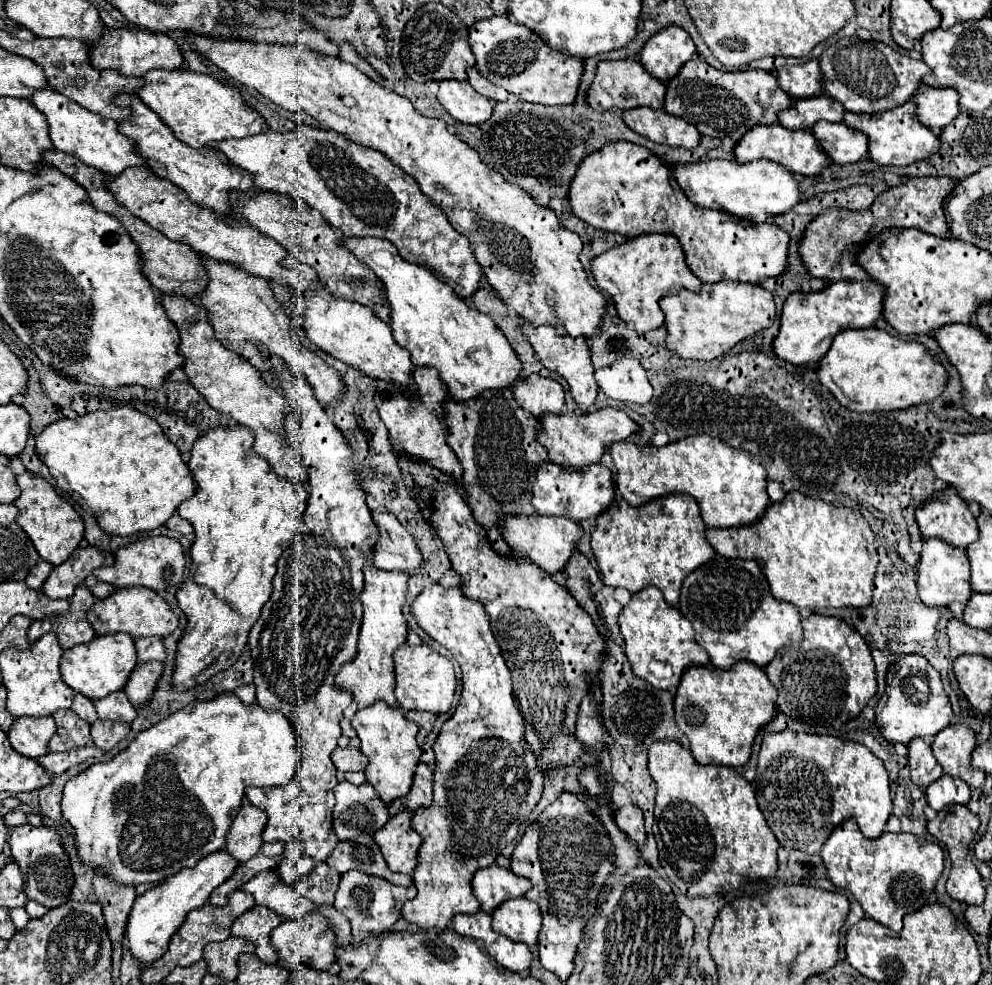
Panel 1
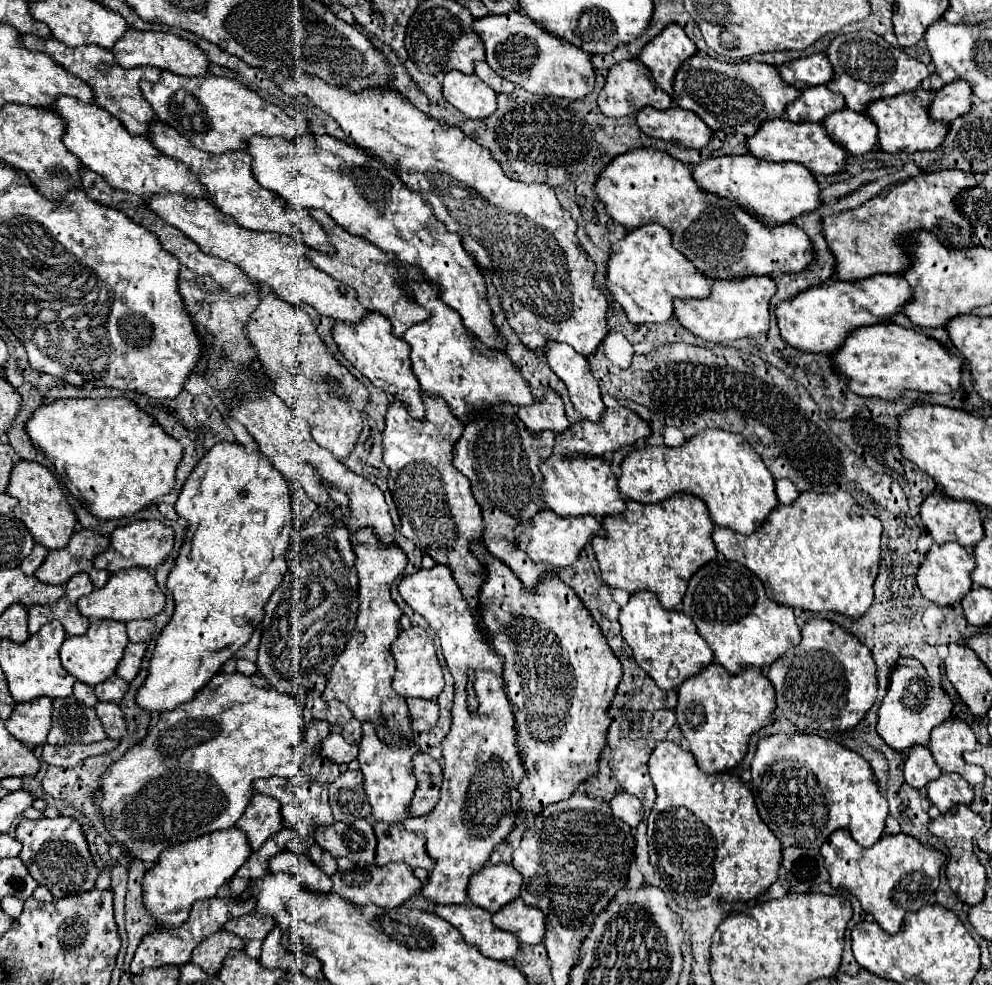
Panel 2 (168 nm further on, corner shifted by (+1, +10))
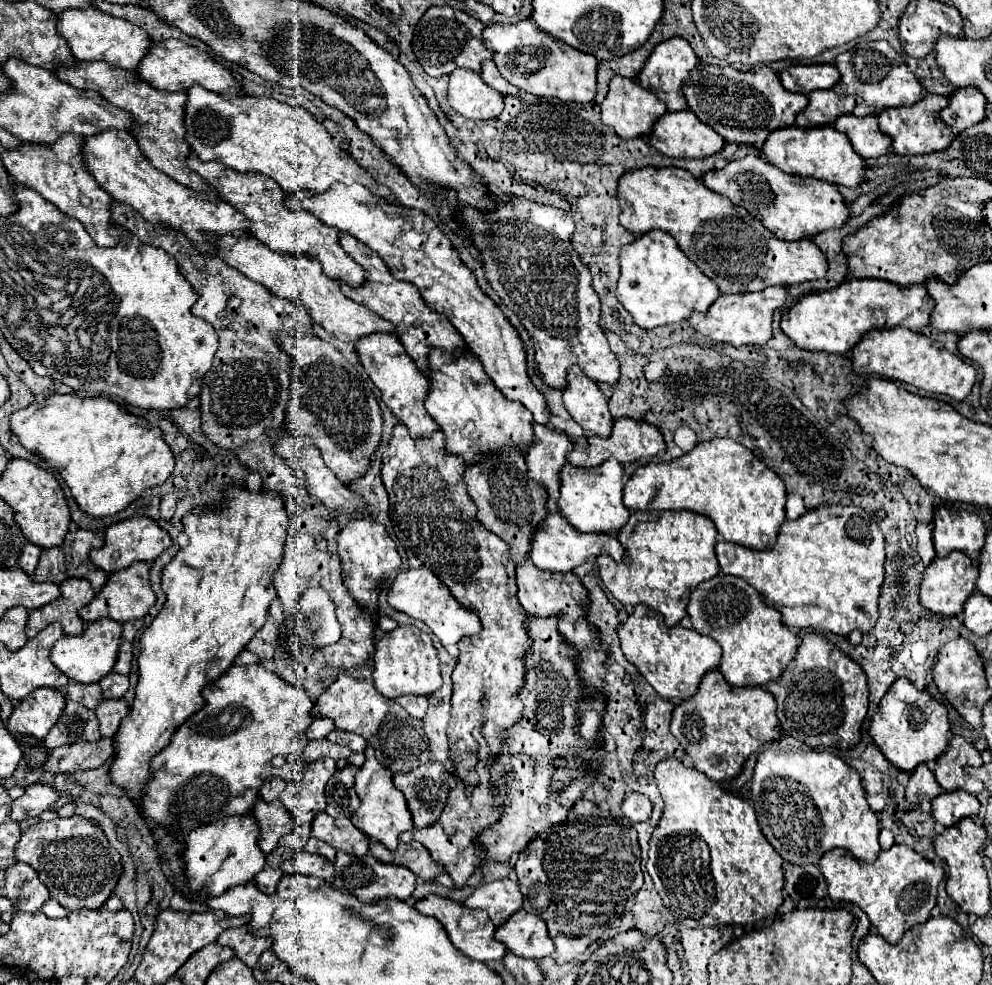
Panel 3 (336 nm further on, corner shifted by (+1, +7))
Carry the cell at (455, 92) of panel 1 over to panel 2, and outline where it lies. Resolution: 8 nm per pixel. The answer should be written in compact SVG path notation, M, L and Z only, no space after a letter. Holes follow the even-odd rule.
M448 71L444 75L442 95L470 119L486 119L496 111L496 93L476 75Z

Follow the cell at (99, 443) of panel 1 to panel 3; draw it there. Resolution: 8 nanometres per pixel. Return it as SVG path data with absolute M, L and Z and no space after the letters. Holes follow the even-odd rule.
M54 394L44 400L34 400L28 408L16 410L10 416L10 430L24 448L36 452L60 472L80 510L90 516L110 516L124 510L142 490L162 484L174 470L174 456L162 438L162 430L148 424L144 418L124 412L110 398Z

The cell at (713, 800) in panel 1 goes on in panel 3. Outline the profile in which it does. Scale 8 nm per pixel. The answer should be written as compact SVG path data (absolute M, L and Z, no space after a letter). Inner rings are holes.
M666 758L656 766L656 784L664 798L664 816L650 838L646 868L656 892L674 918L688 928L702 928L734 924L746 926L774 916L778 906L784 902L782 860L764 838L752 804L726 792L718 782L706 778L696 768L686 768L676 758Z

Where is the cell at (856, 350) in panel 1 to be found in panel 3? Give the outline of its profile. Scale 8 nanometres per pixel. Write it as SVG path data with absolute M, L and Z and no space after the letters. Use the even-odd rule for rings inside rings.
M892 328L892 330L872 330L868 332L852 350L854 370L858 374L876 374L880 378L898 380L912 384L920 390L932 394L946 394L954 400L964 400L974 382L976 382L976 368L962 360L956 354L950 354L944 348L938 348L936 342L924 334L916 334L906 328Z

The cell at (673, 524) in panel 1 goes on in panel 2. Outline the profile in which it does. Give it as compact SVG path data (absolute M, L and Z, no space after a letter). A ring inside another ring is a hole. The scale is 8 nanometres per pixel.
M678 493L672 495L660 503L636 503L632 499L626 499L626 509L620 513L620 517L604 517L602 529L606 535L596 535L592 539L592 549L600 565L602 581L606 585L626 589L628 593L636 593L640 589L650 589L658 595L664 609L676 609L676 605L682 601L686 593L688 579L708 561L716 557L716 545L712 541L712 529L714 523L708 515L708 509L704 501L700 501L694 495Z

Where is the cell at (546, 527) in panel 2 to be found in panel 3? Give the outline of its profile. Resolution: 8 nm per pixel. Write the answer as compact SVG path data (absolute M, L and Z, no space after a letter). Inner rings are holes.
M558 514L546 516L538 524L534 540L532 540L532 550L530 550L530 558L532 558L534 566L540 570L550 570L550 572L572 572L576 566L580 566L586 560L596 558L600 554L608 554L616 562L620 562L626 556L626 550L622 548L620 540L616 536L576 532L576 528L572 528L572 524L568 524L568 520L560 518Z

